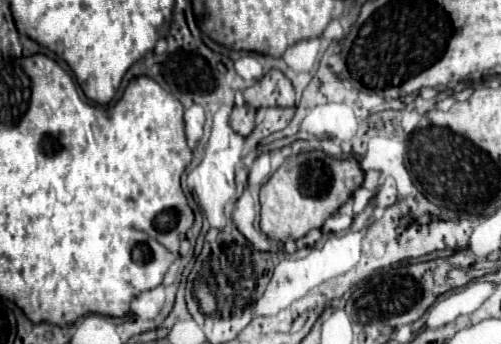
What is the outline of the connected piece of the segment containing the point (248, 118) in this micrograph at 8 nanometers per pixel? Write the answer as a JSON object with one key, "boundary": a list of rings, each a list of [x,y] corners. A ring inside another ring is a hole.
{"boundary":[[[241,106],[241,108],[233,108],[231,112],[231,128],[241,134],[241,136],[249,136],[255,128],[255,110],[251,106]]]}

